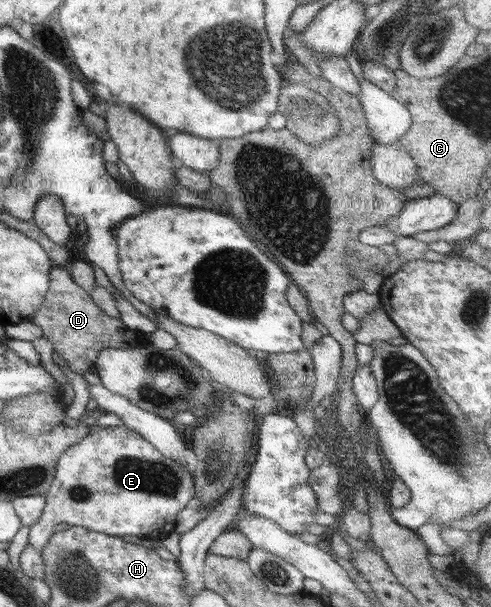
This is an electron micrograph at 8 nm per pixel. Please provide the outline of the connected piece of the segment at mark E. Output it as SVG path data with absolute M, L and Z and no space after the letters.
M95 424L90 426L89 434L83 440L67 448L59 457L53 482L44 496L45 508L39 520L30 526L28 544L42 552L44 544L47 544L61 522L109 536L151 536L163 539L175 530L178 512L195 498L195 493L194 475L185 464L163 456L138 432L125 425L103 427Z

